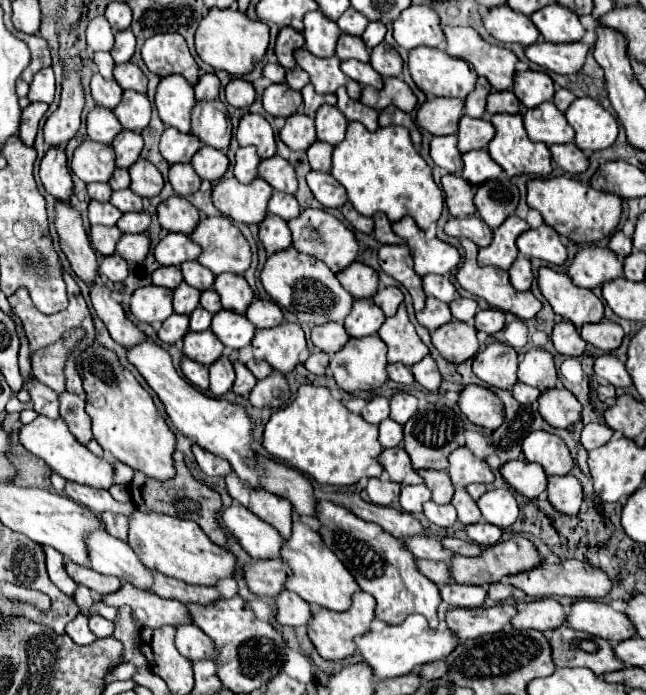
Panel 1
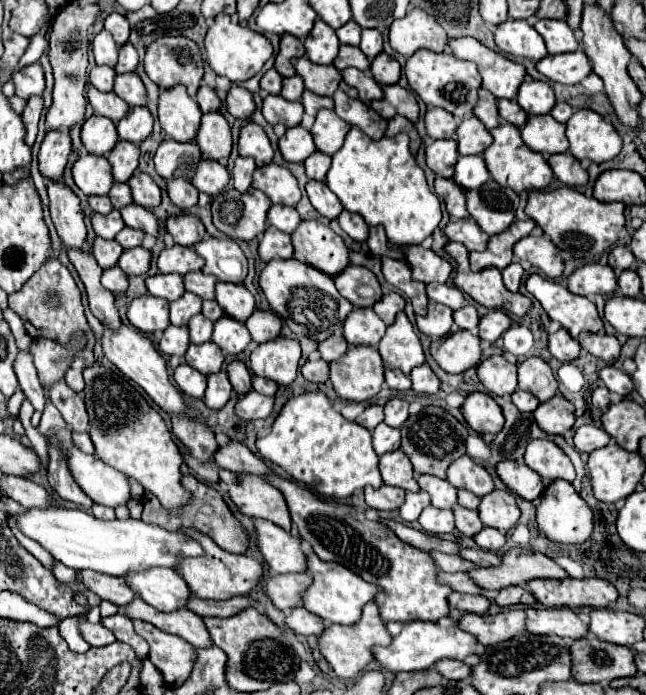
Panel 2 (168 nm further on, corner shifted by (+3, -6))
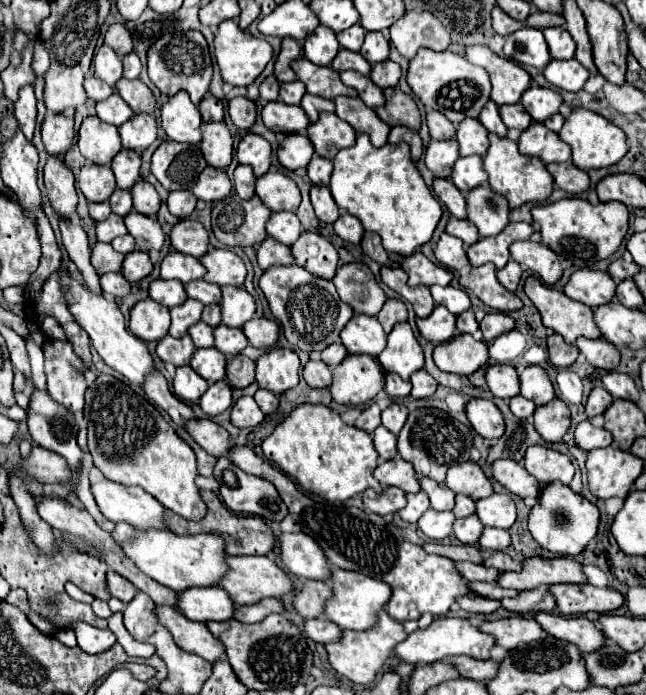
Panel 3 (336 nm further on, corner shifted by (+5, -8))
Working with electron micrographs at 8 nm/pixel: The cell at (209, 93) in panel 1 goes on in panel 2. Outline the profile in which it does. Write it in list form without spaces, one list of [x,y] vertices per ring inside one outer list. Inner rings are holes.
[[[201,84],[201,88],[197,90],[197,104],[199,104],[201,112],[207,114],[207,112],[217,112],[219,106],[221,106],[221,100],[211,86]]]

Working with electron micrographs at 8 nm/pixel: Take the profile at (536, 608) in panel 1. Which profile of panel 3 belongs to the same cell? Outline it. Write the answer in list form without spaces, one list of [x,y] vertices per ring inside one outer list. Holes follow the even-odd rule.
[[[535,614],[535,620],[543,626],[543,630],[557,640],[573,642],[581,652],[595,652],[605,644],[605,634],[597,628],[595,622],[585,616],[559,616],[559,614]]]

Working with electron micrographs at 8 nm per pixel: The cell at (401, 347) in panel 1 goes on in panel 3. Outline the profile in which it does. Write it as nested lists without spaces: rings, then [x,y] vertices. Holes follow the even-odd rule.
[[[407,322],[397,324],[387,336],[387,348],[379,354],[379,362],[385,372],[395,372],[403,380],[423,368],[423,350],[413,336],[413,330]]]

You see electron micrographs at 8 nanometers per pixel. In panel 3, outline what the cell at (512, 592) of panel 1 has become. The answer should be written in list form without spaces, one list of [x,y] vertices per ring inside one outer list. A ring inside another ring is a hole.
[[[539,586],[529,592],[519,592],[515,598],[505,598],[503,608],[515,612],[515,614],[537,614],[537,612],[553,612],[557,608],[553,594],[549,592],[549,586]]]

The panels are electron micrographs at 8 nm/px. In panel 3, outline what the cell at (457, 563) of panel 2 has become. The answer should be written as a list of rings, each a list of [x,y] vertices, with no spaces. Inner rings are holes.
[[[457,562],[457,570],[469,580],[479,580],[479,582],[497,582],[499,578],[499,570],[495,568],[487,568],[487,566],[481,566],[481,564],[473,564],[473,562]]]

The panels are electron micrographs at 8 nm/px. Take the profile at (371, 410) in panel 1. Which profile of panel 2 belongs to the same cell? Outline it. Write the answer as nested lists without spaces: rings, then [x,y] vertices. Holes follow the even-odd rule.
[[[377,404],[367,406],[367,408],[363,410],[363,414],[357,416],[355,422],[361,424],[363,428],[367,428],[367,430],[375,430],[375,426],[383,422],[383,406],[377,406]]]

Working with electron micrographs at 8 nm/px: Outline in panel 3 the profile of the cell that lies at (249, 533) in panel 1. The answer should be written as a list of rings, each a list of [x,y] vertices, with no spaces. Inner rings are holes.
[[[299,532],[299,534],[281,534],[281,556],[285,570],[297,578],[311,578],[311,580],[323,580],[329,582],[331,564],[321,552],[319,544]]]

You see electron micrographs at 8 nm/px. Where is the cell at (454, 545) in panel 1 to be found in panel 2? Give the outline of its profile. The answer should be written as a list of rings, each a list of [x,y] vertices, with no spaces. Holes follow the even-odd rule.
[[[463,548],[463,550],[459,550],[459,556],[465,558],[465,560],[471,560],[475,566],[497,566],[501,562],[499,554],[487,552],[487,550],[481,550],[481,548],[475,548],[475,550]]]

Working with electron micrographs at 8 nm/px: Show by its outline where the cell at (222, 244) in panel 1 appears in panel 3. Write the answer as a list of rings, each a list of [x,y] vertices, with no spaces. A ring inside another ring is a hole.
[[[209,250],[201,258],[201,264],[207,268],[205,280],[217,286],[243,286],[243,280],[247,276],[243,260],[231,250]]]

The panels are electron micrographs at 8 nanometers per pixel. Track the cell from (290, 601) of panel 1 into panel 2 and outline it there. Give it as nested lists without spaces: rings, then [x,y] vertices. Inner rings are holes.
[[[297,606],[293,610],[287,612],[287,618],[285,618],[285,624],[295,632],[295,634],[303,634],[303,636],[309,636],[309,634],[315,634],[319,636],[323,632],[323,620],[315,614],[311,614],[309,610],[305,610],[303,606]]]

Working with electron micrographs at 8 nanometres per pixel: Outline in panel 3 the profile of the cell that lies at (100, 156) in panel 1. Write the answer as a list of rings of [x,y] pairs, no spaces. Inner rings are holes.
[[[85,164],[79,172],[79,188],[89,202],[105,202],[115,192],[115,176],[109,166]]]

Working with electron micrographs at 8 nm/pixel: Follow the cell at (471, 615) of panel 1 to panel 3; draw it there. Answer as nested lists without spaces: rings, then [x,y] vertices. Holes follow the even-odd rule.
[[[519,614],[503,620],[485,622],[481,630],[487,634],[493,634],[497,638],[497,644],[507,650],[547,638],[547,634],[543,632],[543,628],[537,624],[533,616],[519,616]]]

